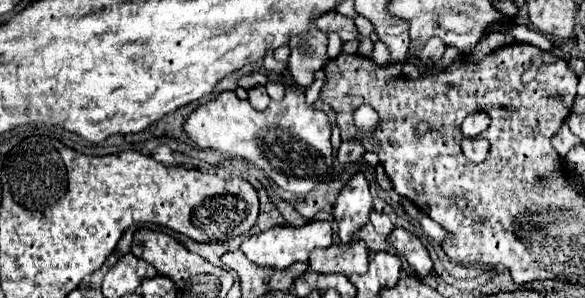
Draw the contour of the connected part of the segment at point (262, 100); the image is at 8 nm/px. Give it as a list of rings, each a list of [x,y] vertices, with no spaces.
[[[257,85],[257,87],[253,87],[253,89],[249,89],[249,103],[255,107],[255,109],[259,109],[259,111],[263,111],[267,105],[269,105],[269,95],[267,95],[267,91],[265,91],[265,87],[263,85]]]

